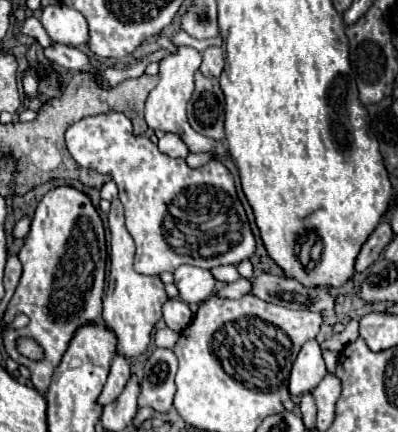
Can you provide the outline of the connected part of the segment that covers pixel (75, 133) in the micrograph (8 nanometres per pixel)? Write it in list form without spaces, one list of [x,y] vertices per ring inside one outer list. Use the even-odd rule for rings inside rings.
[[[103,113],[85,117],[71,125],[65,133],[67,149],[73,159],[87,169],[101,175],[111,175],[119,187],[119,199],[125,207],[127,231],[131,233],[137,255],[135,271],[143,275],[161,275],[163,271],[175,271],[179,265],[195,265],[201,269],[213,269],[219,265],[239,265],[255,253],[255,237],[249,227],[245,209],[237,197],[233,175],[219,161],[209,161],[201,169],[191,169],[185,159],[171,159],[163,155],[155,143],[145,135],[131,133],[131,121],[123,113]]]

